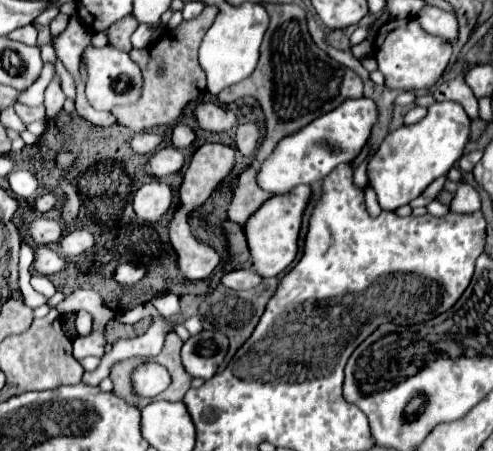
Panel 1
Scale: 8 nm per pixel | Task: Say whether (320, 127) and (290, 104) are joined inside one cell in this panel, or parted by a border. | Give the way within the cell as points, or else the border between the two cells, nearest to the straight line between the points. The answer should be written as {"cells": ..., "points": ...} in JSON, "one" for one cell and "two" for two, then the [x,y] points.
{"cells":"two","points":[[277,144],[281,138],[301,130],[303,126],[312,122],[315,118],[337,109],[337,106],[340,106],[348,99]]}

